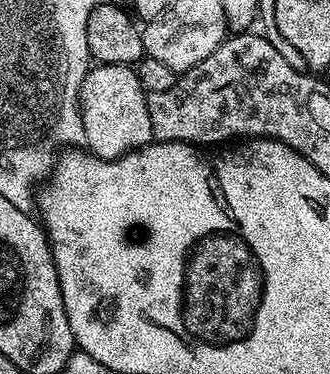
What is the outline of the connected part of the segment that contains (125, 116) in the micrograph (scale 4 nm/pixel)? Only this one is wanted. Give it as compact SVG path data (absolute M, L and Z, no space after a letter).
M96 63L91 71L85 74L85 82L81 82L79 109L85 126L86 147L103 160L116 160L124 156L126 152L134 152L152 143L147 93L141 86L138 71L130 64Z

